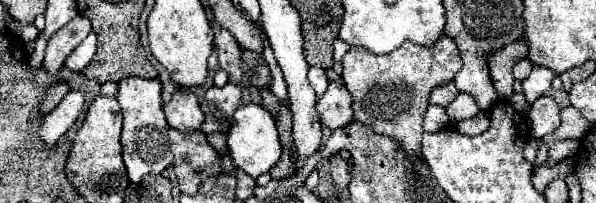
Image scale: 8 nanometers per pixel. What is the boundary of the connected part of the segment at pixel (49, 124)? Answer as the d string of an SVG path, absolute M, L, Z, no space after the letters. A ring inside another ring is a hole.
M70 91L53 112L45 114L39 126L39 138L45 146L55 146L59 142L63 132L67 132L83 112L84 104L85 98L81 92Z

